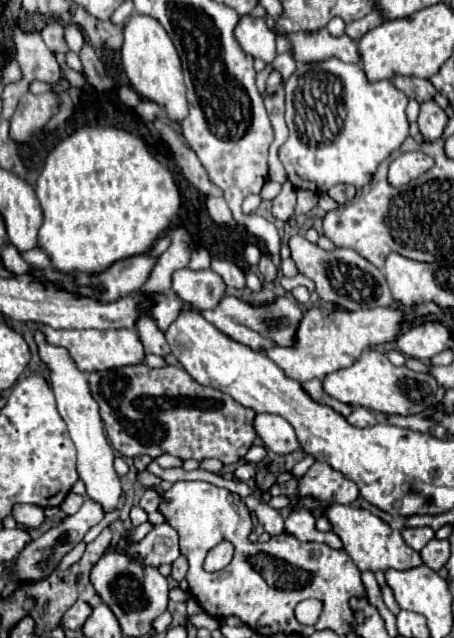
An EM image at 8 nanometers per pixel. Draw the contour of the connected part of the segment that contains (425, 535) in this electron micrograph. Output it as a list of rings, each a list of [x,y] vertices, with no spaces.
[[[403,528],[403,538],[413,550],[421,550],[431,538],[435,538],[435,532],[431,528]]]

